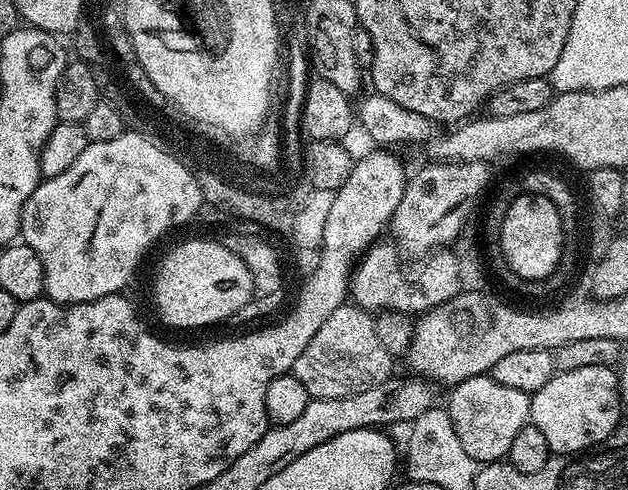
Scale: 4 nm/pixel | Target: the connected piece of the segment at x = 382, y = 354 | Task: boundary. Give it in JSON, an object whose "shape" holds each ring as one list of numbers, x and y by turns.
{"shape":[[345,305,334,309,334,313,326,317,326,325,310,337,310,345,306,345,298,361,294,361,291,374,306,385,311,398,350,397,393,378,392,363,394,356,378,341,375,318,359,305]]}

